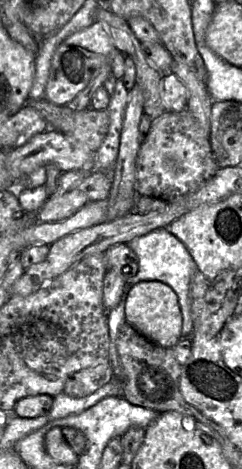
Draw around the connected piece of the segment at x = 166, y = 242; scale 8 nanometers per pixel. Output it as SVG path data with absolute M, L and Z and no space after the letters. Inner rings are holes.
M160 228L149 232L143 236L136 237L127 243L130 248L137 255L139 260L138 272L134 278L130 279L121 296L121 299L117 306L108 311L108 329L110 338L109 347L109 361L116 376L121 380L121 386L123 381L123 369L121 367L117 349L115 346L115 341L120 326L126 322L125 319L125 304L131 288L142 281L156 280L167 284L175 292L178 298L181 314L182 314L182 337L191 338L192 337L192 317L191 317L191 303L190 303L190 284L193 273L196 270L194 260L184 246L184 244L173 234L168 232L165 228Z

